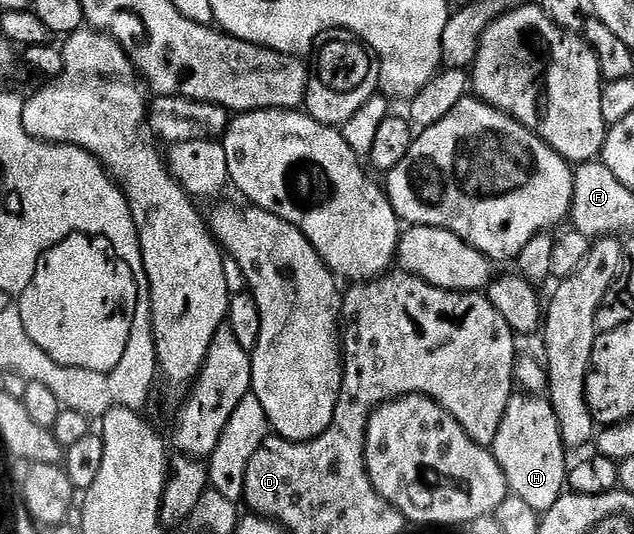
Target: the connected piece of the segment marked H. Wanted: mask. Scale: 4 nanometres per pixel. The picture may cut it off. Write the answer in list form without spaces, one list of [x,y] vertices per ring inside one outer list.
[[[514,394],[510,398],[510,402],[506,406],[506,414],[502,414],[502,426],[498,426],[498,435],[495,436],[490,451],[492,457],[498,462],[498,466],[502,466],[502,474],[508,483],[509,493],[511,493],[513,496],[524,499],[528,505],[534,506],[534,510],[536,512],[541,514],[548,512],[550,510],[550,506],[554,506],[554,502],[558,502],[558,498],[565,495],[566,485],[568,482],[568,469],[570,467],[570,459],[568,460],[568,455],[570,455],[570,452],[564,443],[564,439],[562,438],[562,430],[558,426],[558,414],[554,414],[554,406],[543,395]]]

